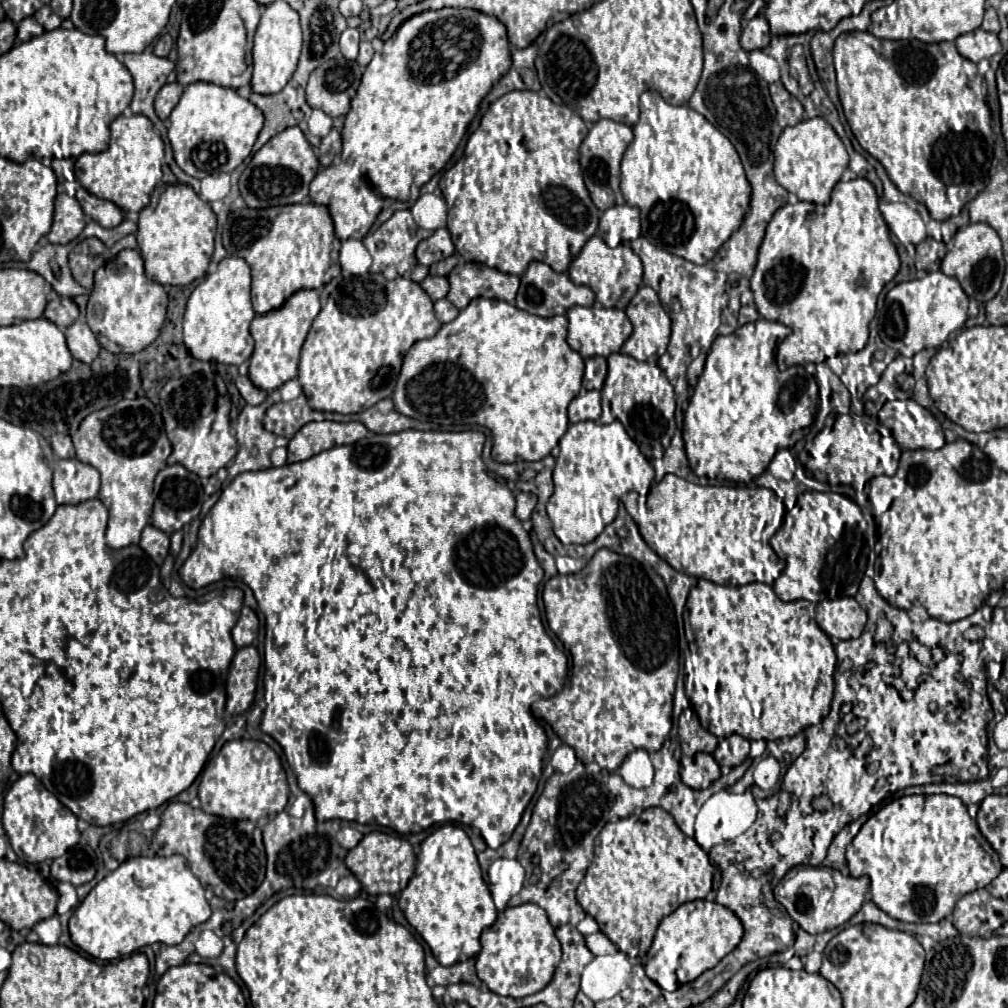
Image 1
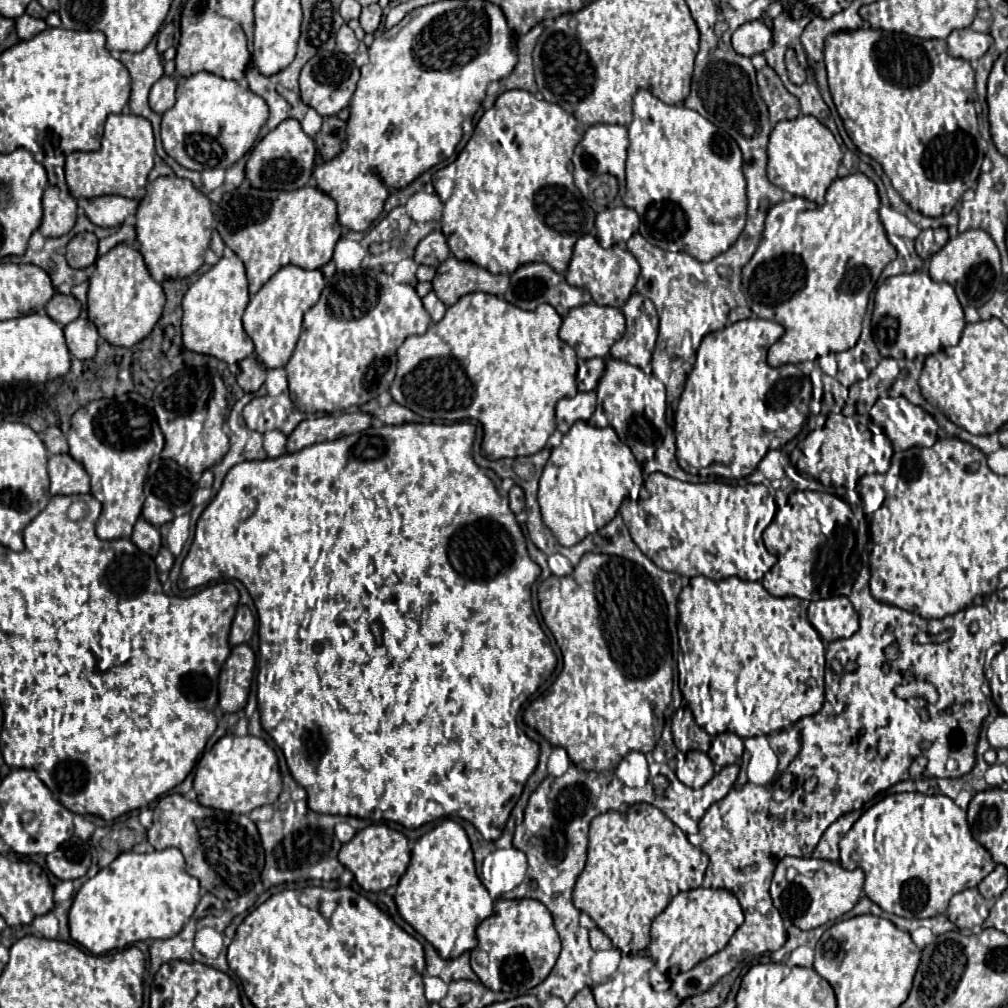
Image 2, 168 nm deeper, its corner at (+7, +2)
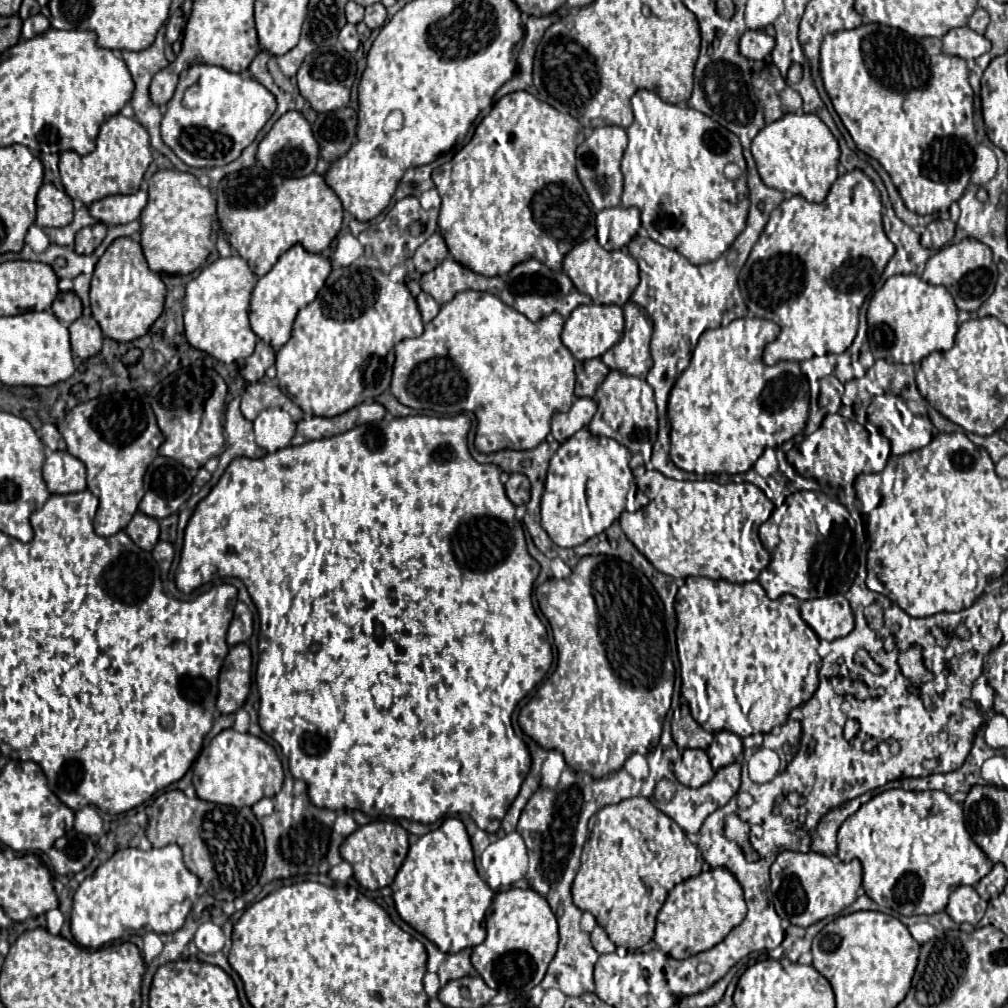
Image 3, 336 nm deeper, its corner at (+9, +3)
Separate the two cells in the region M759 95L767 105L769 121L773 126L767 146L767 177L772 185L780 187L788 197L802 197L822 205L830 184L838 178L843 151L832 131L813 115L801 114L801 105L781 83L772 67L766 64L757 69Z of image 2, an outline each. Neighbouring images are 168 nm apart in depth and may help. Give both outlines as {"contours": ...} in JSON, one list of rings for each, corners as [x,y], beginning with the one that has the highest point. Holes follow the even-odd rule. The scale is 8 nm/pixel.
{"contours":[[[[766,64],[756,72],[759,95],[767,105],[771,126],[800,116],[801,105],[797,97],[787,91],[776,71]]],[[[804,115],[773,126],[767,146],[767,177],[772,185],[780,187],[788,197],[802,197],[822,205],[830,184],[838,178],[843,151],[832,131],[813,115]]]]}

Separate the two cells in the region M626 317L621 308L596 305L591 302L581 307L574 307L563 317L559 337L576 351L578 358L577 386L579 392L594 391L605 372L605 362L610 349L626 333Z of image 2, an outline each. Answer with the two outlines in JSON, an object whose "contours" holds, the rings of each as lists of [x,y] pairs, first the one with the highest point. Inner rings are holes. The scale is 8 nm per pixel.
{"contours":[[[[591,302],[581,307],[574,307],[563,317],[559,337],[576,351],[578,361],[593,359],[593,357],[609,358],[610,349],[616,341],[626,333],[626,317],[621,308],[596,305]]],[[[600,357],[578,361],[577,386],[579,392],[596,390],[605,372],[605,362],[606,359]]]]}

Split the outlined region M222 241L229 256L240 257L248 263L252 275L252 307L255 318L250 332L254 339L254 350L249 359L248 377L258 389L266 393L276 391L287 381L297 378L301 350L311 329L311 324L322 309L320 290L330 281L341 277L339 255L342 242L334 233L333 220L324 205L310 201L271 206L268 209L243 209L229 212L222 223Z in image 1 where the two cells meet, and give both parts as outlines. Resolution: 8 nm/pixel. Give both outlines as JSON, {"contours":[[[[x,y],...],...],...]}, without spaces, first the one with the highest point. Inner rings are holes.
{"contours":[[[[310,201],[289,204],[285,206],[271,206],[268,209],[243,209],[229,212],[228,218],[222,223],[222,241],[229,256],[240,257],[248,263],[252,275],[252,307],[256,315],[265,315],[274,309],[283,307],[291,295],[305,289],[321,290],[330,281],[341,277],[342,269],[339,255],[342,242],[334,233],[333,220],[324,205],[317,205]]],[[[305,289],[291,295],[283,307],[265,315],[256,315],[251,321],[250,332],[254,350],[249,359],[248,377],[258,389],[266,393],[276,391],[287,381],[297,378],[301,350],[311,329],[311,324],[322,309],[320,290]]]]}

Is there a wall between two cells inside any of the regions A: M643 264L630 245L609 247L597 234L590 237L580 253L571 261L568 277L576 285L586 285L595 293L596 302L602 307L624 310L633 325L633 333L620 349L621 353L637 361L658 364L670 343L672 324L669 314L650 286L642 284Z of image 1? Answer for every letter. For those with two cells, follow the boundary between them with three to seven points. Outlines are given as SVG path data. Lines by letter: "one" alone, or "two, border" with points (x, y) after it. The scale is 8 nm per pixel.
A: two, border (642, 285), (634, 293), (624, 309)

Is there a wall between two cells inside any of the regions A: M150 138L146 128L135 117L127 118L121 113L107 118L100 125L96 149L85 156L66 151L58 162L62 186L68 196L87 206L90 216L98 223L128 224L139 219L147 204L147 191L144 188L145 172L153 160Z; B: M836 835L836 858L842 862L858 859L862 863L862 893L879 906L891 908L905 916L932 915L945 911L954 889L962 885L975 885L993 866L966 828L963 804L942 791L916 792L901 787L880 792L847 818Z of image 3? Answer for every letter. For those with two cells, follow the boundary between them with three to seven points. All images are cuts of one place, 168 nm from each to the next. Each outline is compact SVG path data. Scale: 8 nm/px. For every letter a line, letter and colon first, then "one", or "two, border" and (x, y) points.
A: two, border (142, 186), (134, 193), (106, 195), (87, 206)
B: one

